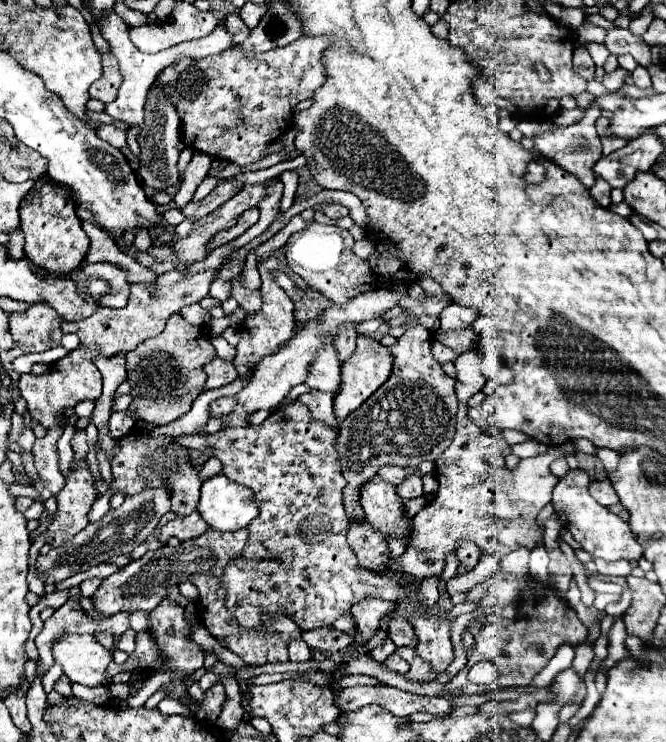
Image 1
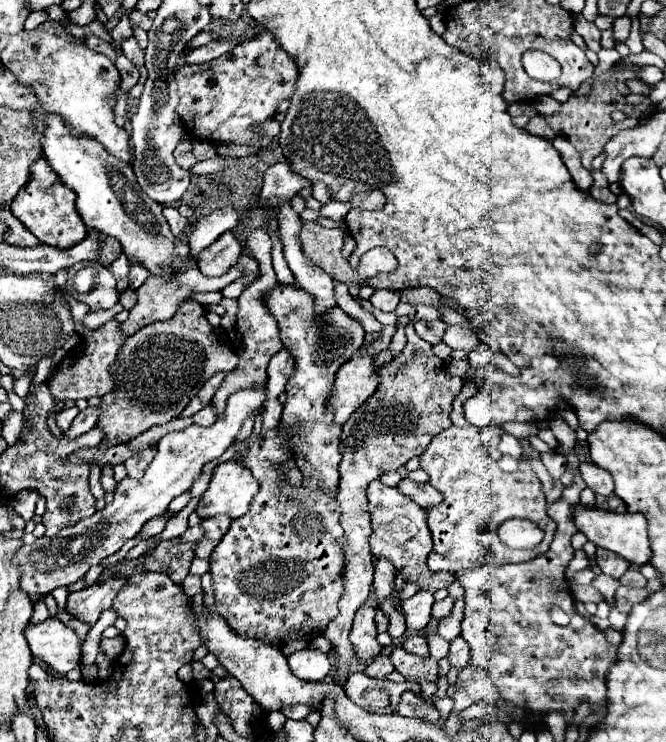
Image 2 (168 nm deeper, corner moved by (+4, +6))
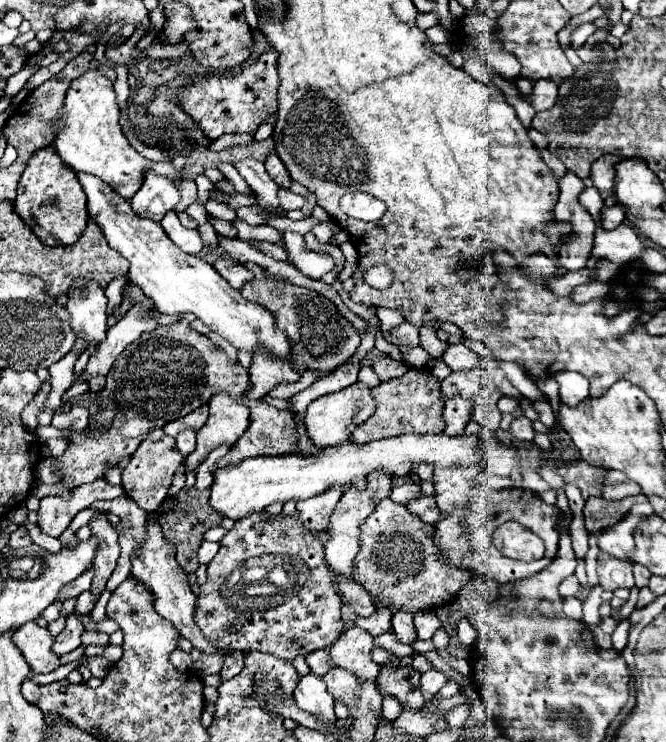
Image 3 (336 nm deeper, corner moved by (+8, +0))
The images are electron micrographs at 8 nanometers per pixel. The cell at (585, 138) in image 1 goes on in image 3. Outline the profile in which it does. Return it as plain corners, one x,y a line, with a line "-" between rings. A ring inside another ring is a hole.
566,172
566,176
560,180
560,200
554,210
556,220
564,220
574,226
568,242
558,248
558,264
568,272
586,268
594,244
596,222
592,220
590,212
578,202
578,194
582,190
584,182
576,174

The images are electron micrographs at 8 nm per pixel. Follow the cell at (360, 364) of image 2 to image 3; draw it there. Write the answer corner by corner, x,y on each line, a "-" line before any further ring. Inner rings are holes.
356,382
340,392
326,394
326,396
320,396
318,400
314,400
304,412
304,426
306,426
306,432
312,440
312,444
322,450
326,446
336,446
340,442
348,442
352,430
358,428
360,424
364,424
374,414
374,408
376,408
376,402
370,394
370,388
366,388
362,382

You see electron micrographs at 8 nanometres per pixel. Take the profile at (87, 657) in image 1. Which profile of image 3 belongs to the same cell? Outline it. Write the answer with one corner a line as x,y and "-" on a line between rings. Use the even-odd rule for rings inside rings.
28,622
14,630
12,642
18,646
34,674
48,674
60,666
60,658
50,650
54,638
46,628
40,628
36,622

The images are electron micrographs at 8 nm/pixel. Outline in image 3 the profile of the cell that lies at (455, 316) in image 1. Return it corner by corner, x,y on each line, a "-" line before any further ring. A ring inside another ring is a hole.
450,344
450,346
446,348
444,362
450,366
452,372
480,368
480,358
476,356
476,352
468,350
464,344

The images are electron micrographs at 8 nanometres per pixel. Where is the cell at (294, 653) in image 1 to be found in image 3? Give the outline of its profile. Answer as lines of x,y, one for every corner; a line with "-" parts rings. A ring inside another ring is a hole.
308,674
300,678
294,690
294,700
296,706
304,708
304,712
312,712
314,716
320,716
324,724
332,724
332,720
336,720
334,698
326,692
324,680
316,674

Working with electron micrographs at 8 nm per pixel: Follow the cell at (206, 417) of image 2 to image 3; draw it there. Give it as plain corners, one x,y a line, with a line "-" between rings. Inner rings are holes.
184,430
184,432
176,438
176,448
180,450
182,456
192,454
194,448
196,448
196,432
194,432
194,430

